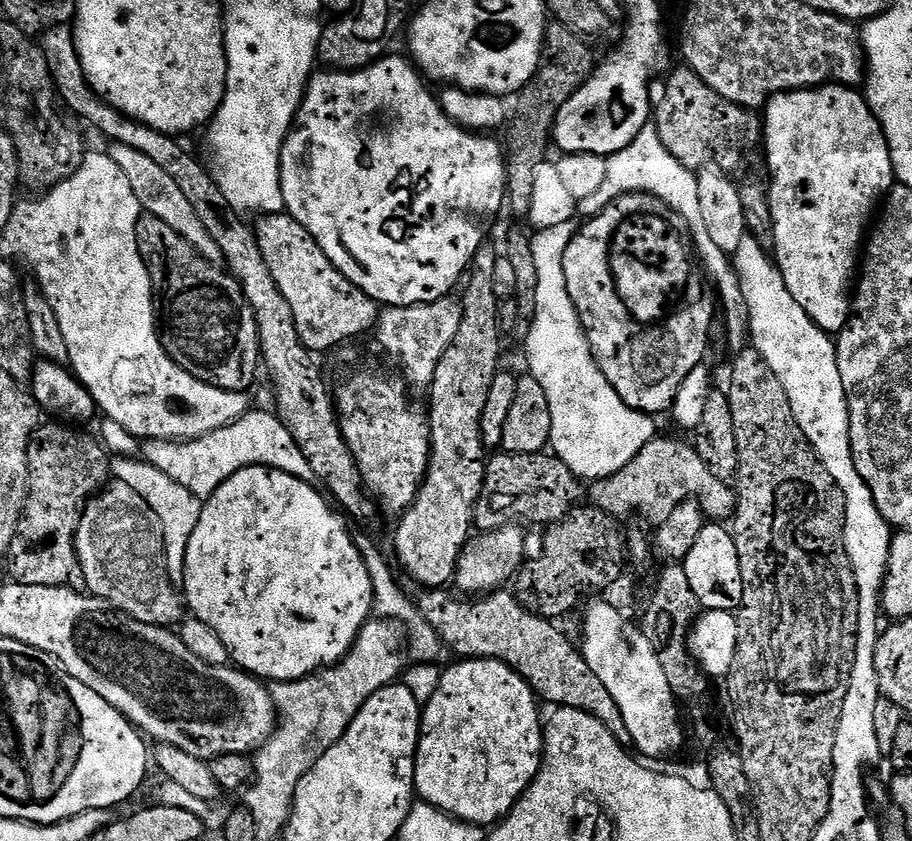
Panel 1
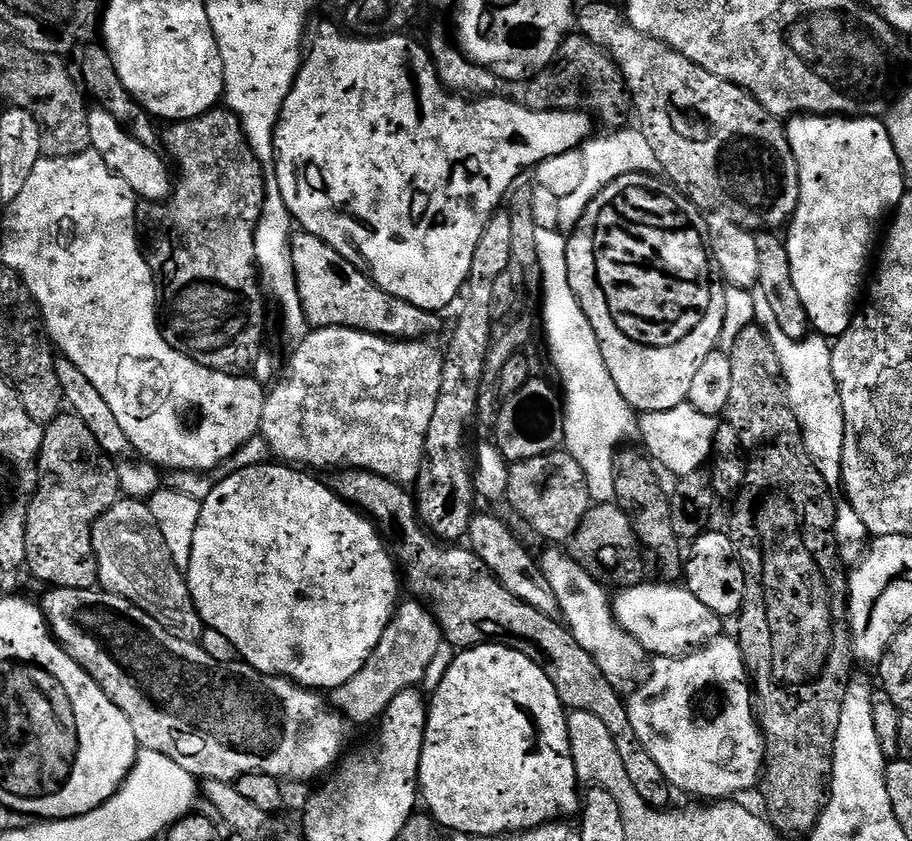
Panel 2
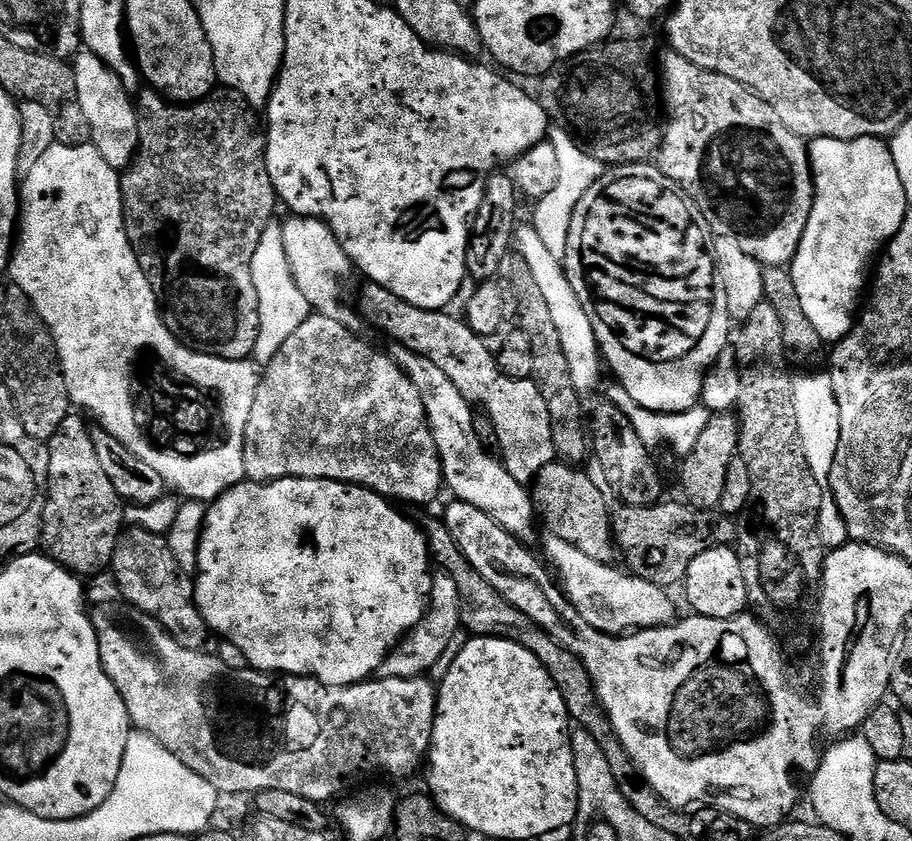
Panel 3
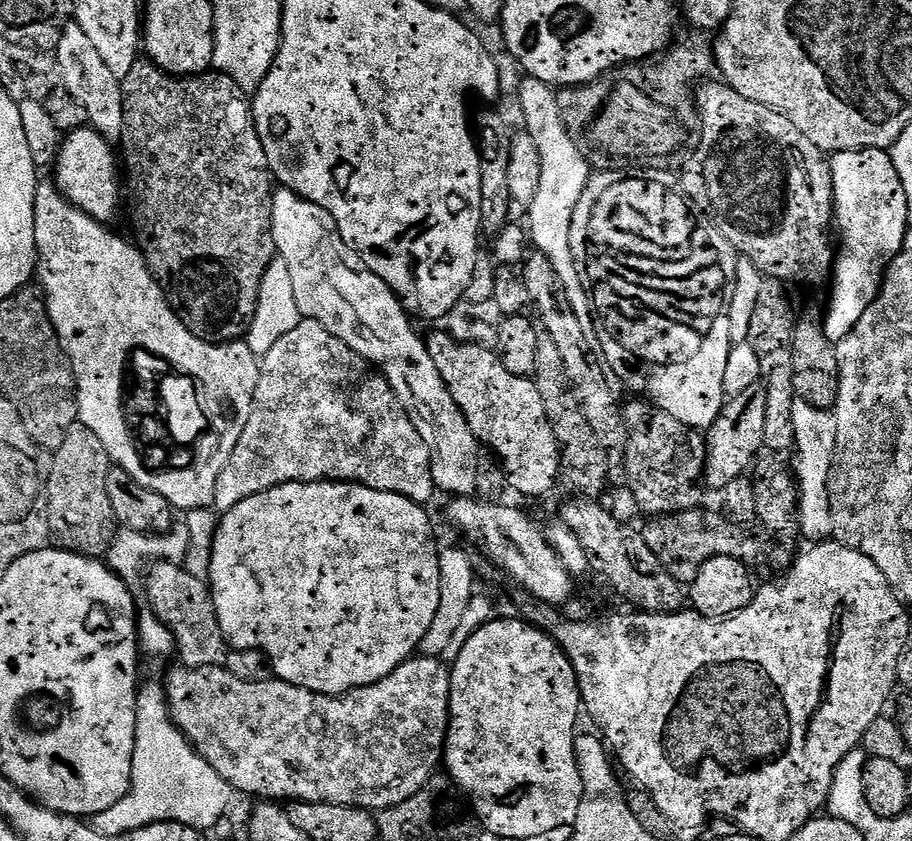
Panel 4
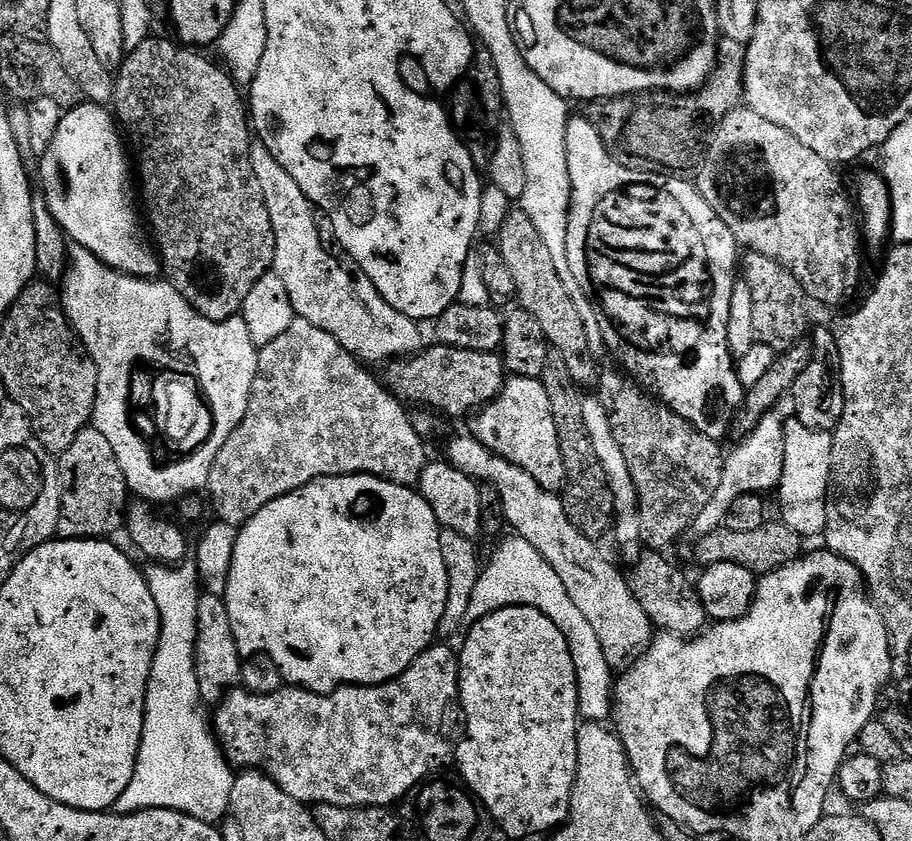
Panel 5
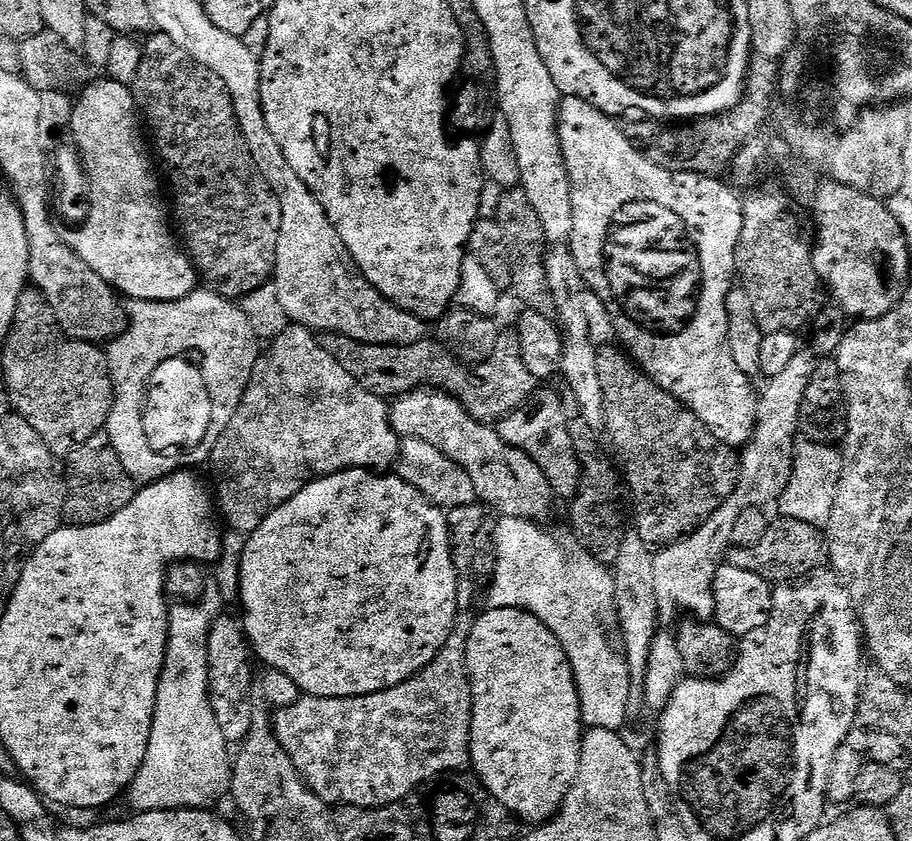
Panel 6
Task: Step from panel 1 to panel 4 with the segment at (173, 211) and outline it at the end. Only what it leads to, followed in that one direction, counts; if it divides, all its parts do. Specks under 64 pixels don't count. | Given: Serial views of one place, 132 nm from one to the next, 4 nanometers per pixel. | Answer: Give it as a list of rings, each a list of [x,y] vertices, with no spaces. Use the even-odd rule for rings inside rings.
[[[75,22],[65,24],[60,32],[58,46],[54,50],[56,64],[64,75],[66,90],[86,110],[88,124],[110,142],[119,141],[122,134],[122,106],[124,95],[120,89],[120,80],[109,71],[105,60],[97,53],[89,37]]]

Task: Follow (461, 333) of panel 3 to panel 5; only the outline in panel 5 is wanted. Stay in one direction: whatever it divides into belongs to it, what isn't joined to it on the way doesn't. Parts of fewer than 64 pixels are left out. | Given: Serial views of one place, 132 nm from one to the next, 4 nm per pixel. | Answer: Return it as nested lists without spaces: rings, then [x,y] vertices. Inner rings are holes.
[[[525,376],[505,379],[500,395],[479,409],[471,420],[470,435],[482,446],[500,455],[506,462],[521,467],[546,491],[563,493],[566,466],[558,446],[558,426],[554,426],[554,414],[550,414],[550,398],[539,379],[531,380]]]

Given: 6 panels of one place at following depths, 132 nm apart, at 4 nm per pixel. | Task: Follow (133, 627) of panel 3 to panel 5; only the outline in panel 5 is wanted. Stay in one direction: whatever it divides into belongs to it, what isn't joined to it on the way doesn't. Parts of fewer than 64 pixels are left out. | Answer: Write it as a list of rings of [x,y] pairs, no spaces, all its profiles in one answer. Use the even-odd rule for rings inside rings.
[[[444,642],[433,643],[427,648],[414,663],[398,678],[394,678],[385,684],[373,684],[371,686],[345,686],[334,692],[307,692],[305,688],[285,686],[274,694],[254,694],[248,692],[242,686],[237,686],[225,695],[224,699],[215,705],[216,720],[214,716],[214,735],[228,758],[228,763],[240,770],[259,770],[267,774],[275,784],[282,786],[290,798],[298,802],[315,806],[317,804],[329,804],[330,806],[342,806],[343,808],[388,808],[395,800],[403,801],[408,792],[427,776],[439,773],[447,764],[453,763],[457,747],[462,739],[462,721],[464,708],[460,704],[460,662],[457,649],[447,648]]]

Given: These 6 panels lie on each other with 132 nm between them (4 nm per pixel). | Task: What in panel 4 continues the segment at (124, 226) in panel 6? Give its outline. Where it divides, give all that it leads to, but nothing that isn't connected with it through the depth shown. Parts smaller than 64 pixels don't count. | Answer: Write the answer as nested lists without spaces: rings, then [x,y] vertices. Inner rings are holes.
[[[85,126],[67,133],[63,137],[60,151],[56,153],[54,183],[72,205],[84,215],[97,222],[112,222],[116,216],[116,207],[122,204],[122,180],[116,177],[118,156],[113,145],[91,126]]]

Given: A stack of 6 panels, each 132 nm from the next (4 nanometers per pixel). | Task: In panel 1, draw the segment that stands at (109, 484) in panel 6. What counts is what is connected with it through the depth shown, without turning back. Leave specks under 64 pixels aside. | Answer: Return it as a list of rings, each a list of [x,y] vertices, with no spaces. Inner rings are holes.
[[[64,422],[41,423],[32,436],[28,444],[28,497],[6,557],[9,577],[15,583],[85,591],[86,574],[82,574],[76,553],[78,522],[89,500],[110,480],[109,453],[92,436]]]

